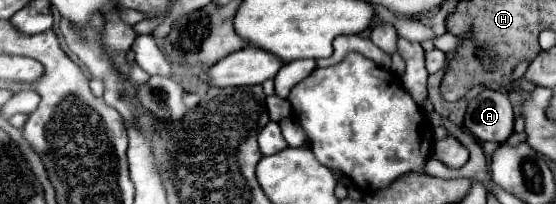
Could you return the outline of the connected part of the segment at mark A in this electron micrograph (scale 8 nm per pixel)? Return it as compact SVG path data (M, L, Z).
M484 89L468 103L462 127L480 141L504 143L514 131L514 111L508 95Z

